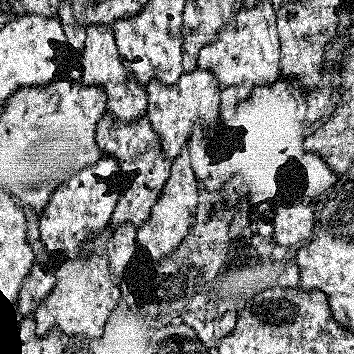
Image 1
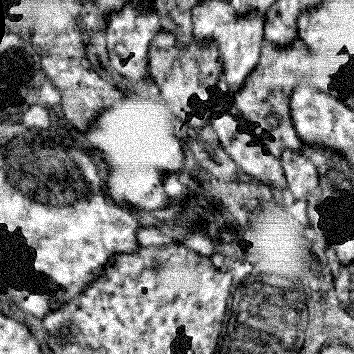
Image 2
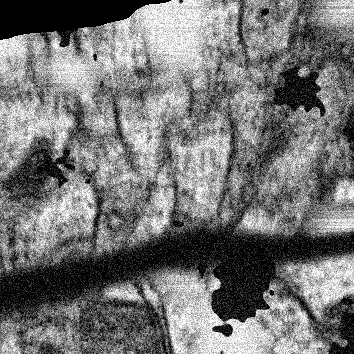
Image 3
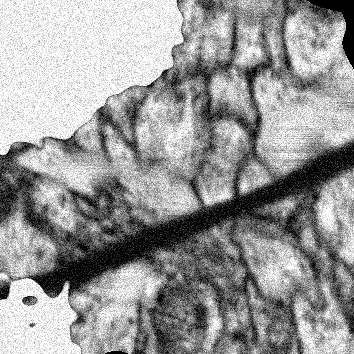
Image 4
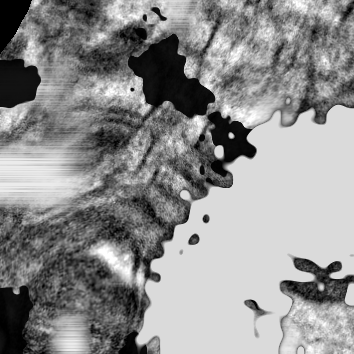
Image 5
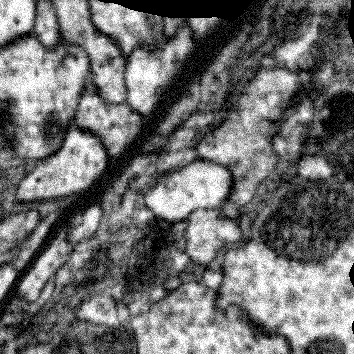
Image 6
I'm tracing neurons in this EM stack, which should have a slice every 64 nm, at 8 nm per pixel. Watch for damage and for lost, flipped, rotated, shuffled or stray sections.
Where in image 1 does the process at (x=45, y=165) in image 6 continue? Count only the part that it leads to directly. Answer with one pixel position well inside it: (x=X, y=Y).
(x=80, y=208)

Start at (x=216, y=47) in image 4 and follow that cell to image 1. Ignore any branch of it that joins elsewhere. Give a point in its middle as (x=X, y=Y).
(x=148, y=45)

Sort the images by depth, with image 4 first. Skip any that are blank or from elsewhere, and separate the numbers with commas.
4, 1, 2, 3, 5, 6

